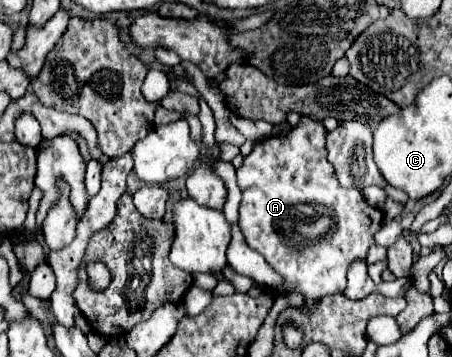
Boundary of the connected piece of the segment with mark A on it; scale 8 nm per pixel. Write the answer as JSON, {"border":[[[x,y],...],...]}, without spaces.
{"border":[[[301,118],[301,122],[289,132],[289,136],[285,136],[285,138],[273,138],[273,136],[271,136],[271,138],[267,138],[267,140],[261,140],[259,144],[255,144],[255,146],[253,146],[253,152],[243,160],[241,168],[237,170],[237,184],[239,184],[241,194],[243,194],[241,204],[239,204],[239,226],[241,226],[241,232],[245,234],[247,244],[249,244],[253,250],[261,252],[263,258],[267,260],[267,264],[269,264],[279,276],[283,276],[283,286],[281,286],[281,288],[271,288],[269,292],[271,292],[275,298],[277,298],[277,296],[283,296],[283,298],[285,298],[285,296],[289,296],[291,292],[301,294],[301,296],[303,296],[303,306],[301,306],[301,310],[307,312],[307,314],[319,304],[319,300],[321,300],[323,296],[343,292],[343,288],[345,288],[345,284],[347,284],[345,276],[347,276],[347,268],[351,266],[351,260],[355,260],[355,258],[363,260],[363,258],[367,256],[369,248],[373,246],[373,236],[375,236],[375,232],[377,232],[377,230],[381,228],[381,224],[383,224],[383,210],[379,210],[379,208],[375,210],[375,208],[365,200],[365,196],[363,196],[357,188],[341,188],[341,184],[335,180],[335,172],[333,172],[333,168],[331,168],[331,164],[329,164],[329,160],[327,160],[325,136],[327,136],[327,130],[325,130],[325,126],[323,126],[321,122],[311,120],[311,118]]]}

